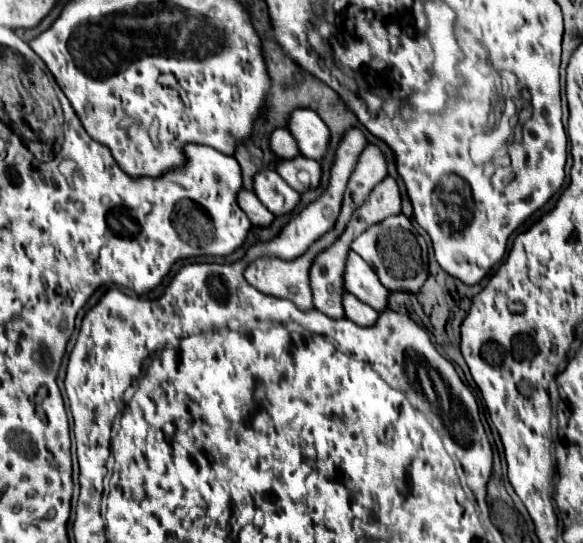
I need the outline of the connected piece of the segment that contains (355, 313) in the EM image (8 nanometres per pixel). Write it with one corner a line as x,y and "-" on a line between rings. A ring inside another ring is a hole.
352,293
344,295
344,311
346,311
346,319
350,319
350,321
362,325
362,327
376,325
378,317
380,317
380,313
376,309
360,303
358,297
352,297

